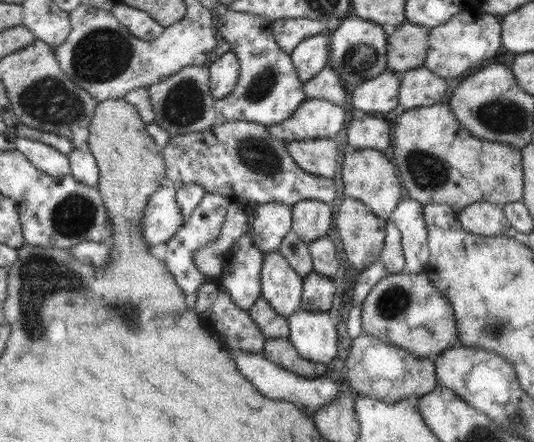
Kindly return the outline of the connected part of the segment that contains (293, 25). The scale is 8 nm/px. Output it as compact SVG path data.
M285 18L273 21L272 31L278 47L290 55L300 42L310 36L322 35L325 29L320 21L311 18Z

